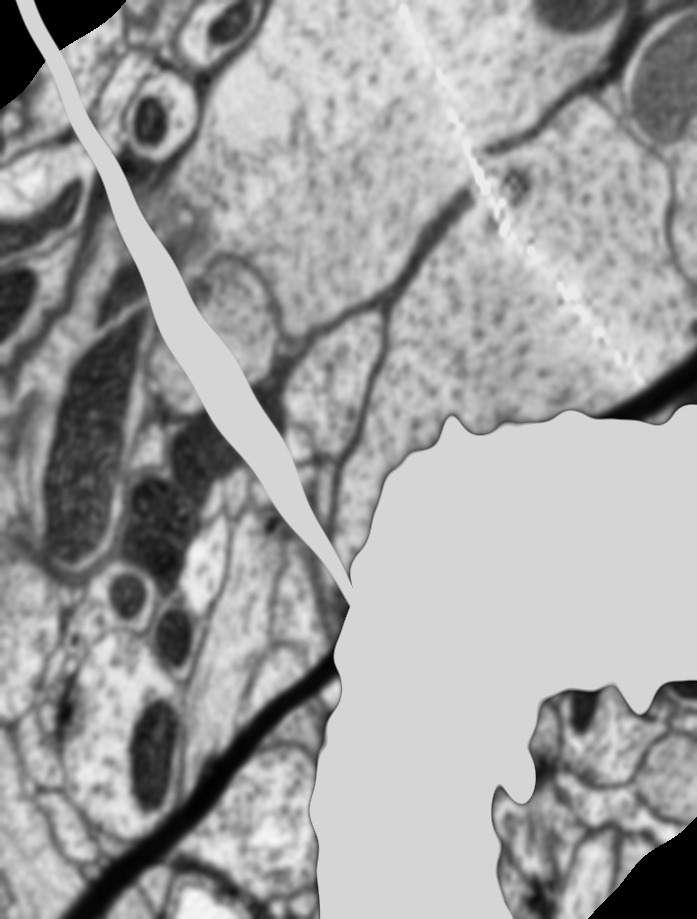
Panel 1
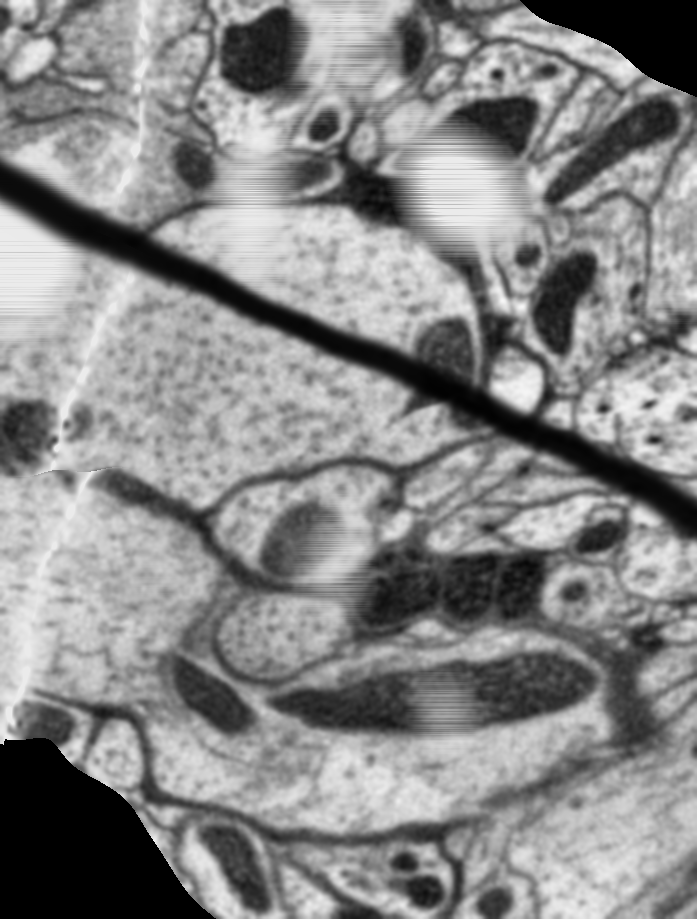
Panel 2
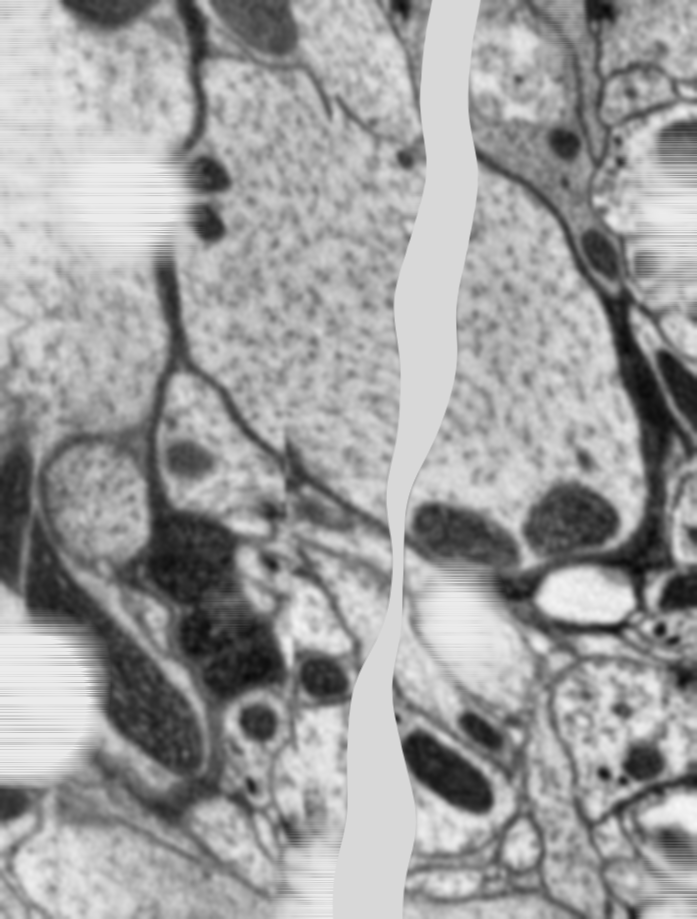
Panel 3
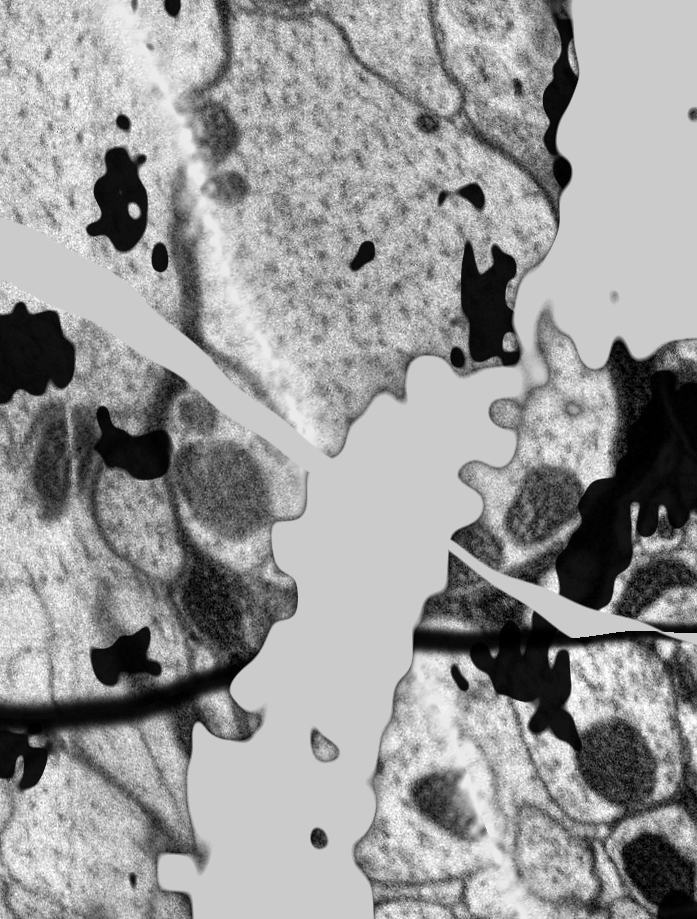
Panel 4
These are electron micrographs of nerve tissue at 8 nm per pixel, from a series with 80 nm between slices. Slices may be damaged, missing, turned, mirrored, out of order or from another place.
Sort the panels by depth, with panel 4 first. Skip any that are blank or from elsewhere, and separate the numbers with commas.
4, 2, 3, 1

